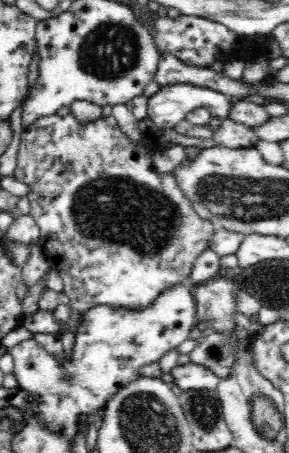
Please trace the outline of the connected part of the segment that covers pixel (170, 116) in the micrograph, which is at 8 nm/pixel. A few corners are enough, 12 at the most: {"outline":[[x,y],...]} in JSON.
{"outline":[[193,84],[162,86],[149,97],[149,117],[174,129],[205,108],[231,120],[228,95]]}

